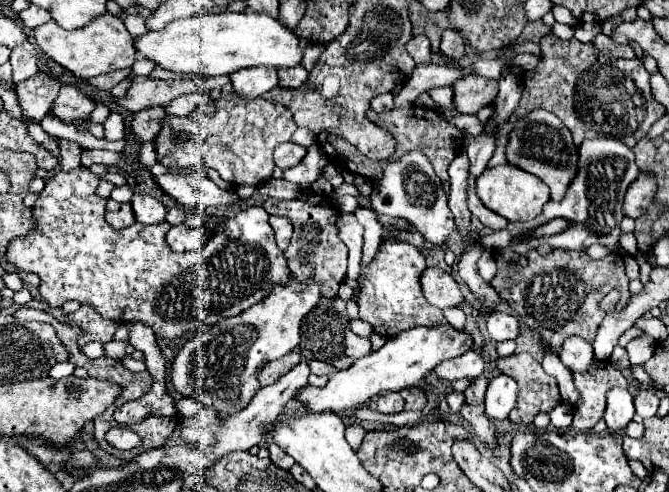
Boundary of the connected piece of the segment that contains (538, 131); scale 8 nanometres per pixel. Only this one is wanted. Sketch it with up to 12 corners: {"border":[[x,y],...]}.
{"border":[[547,110],[509,134],[509,164],[531,172],[563,200],[579,150]]}

